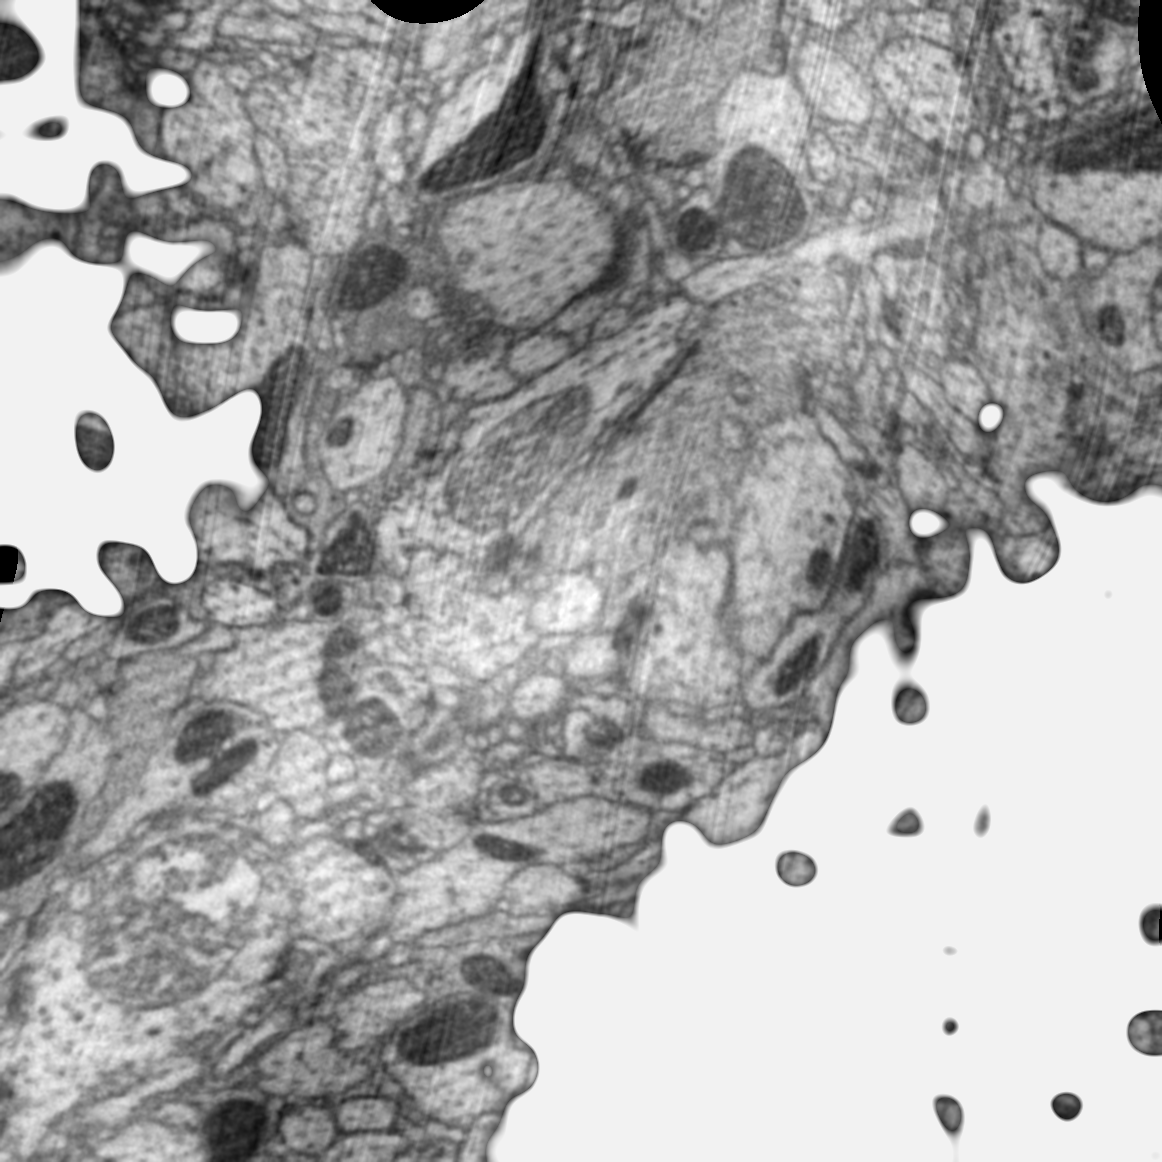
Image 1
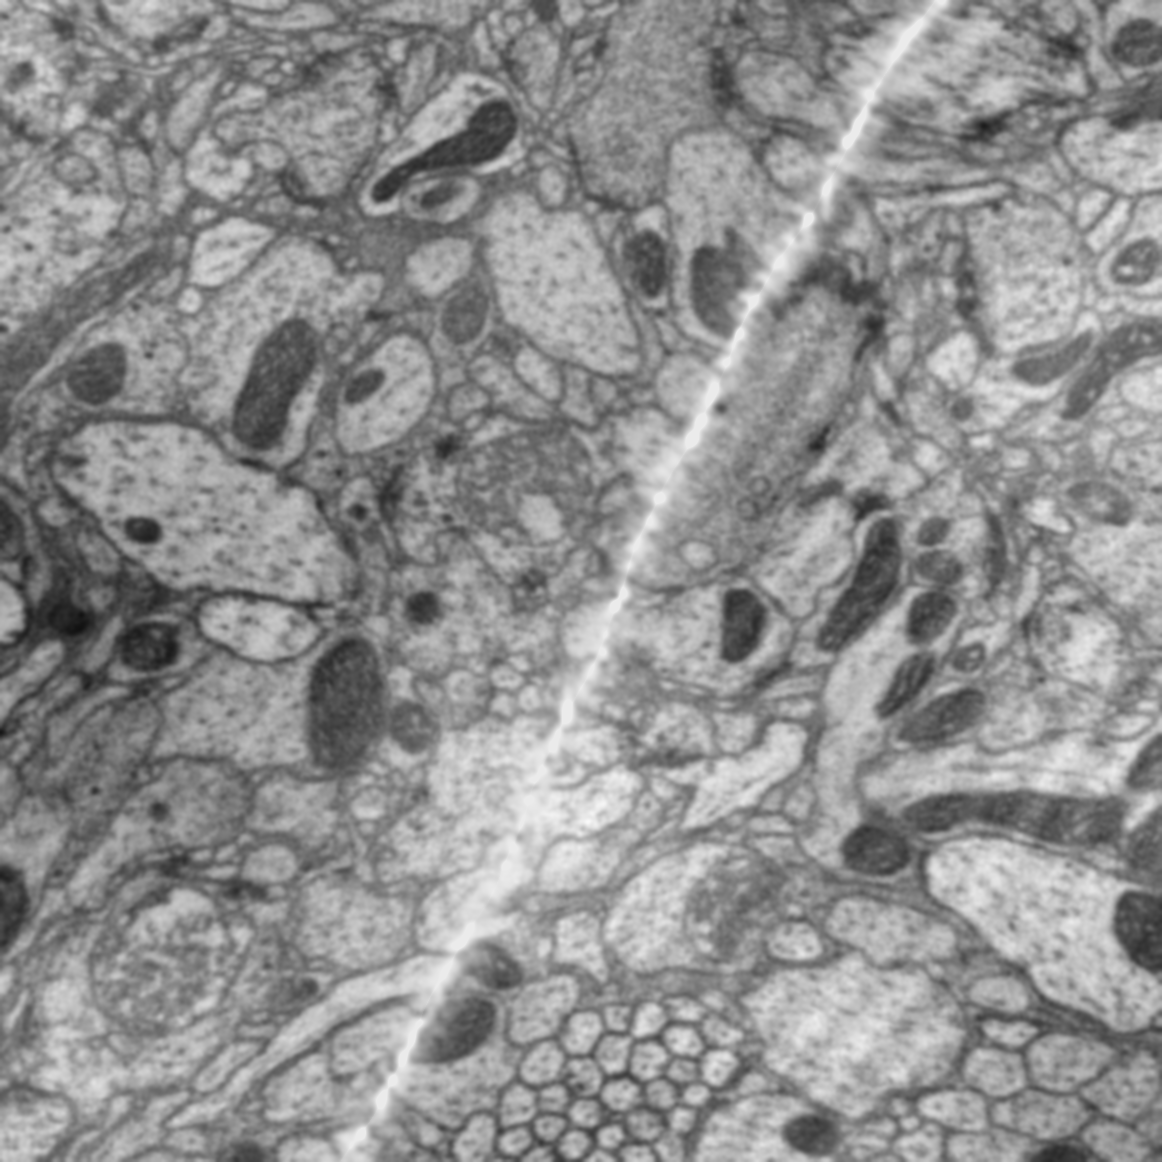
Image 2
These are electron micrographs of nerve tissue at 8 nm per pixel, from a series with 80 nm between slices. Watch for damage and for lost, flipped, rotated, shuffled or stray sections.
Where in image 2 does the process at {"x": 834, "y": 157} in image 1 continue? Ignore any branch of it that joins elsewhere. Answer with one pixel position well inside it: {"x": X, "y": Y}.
{"x": 790, "y": 161}

